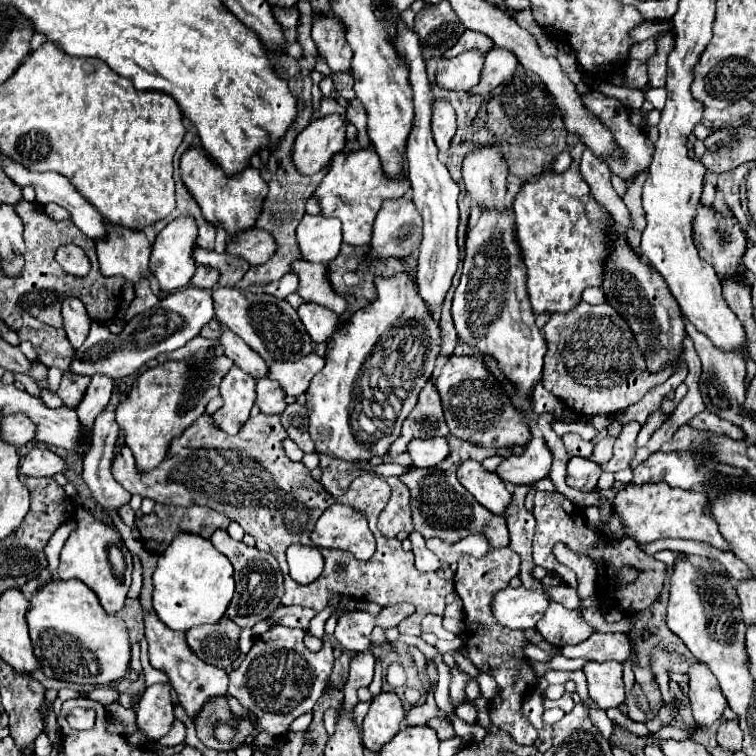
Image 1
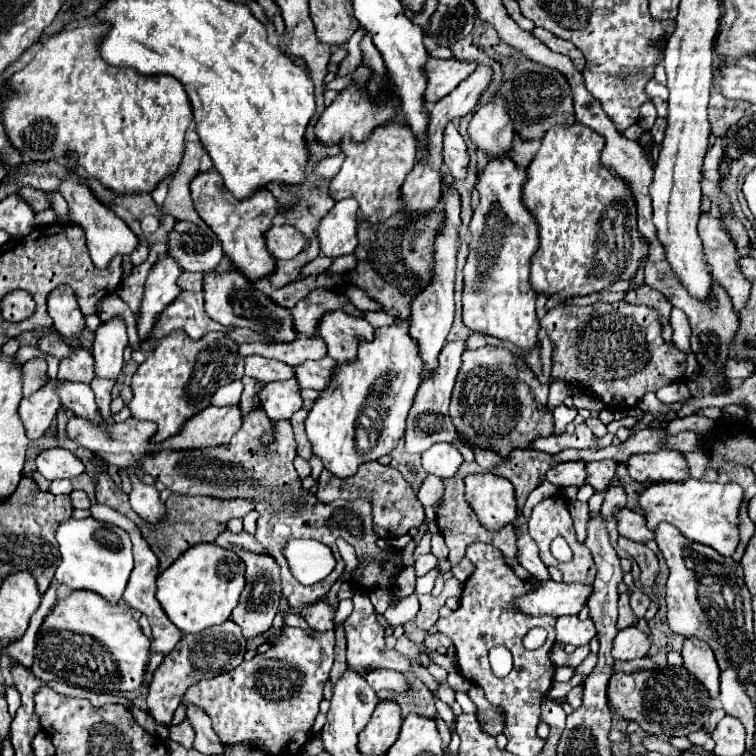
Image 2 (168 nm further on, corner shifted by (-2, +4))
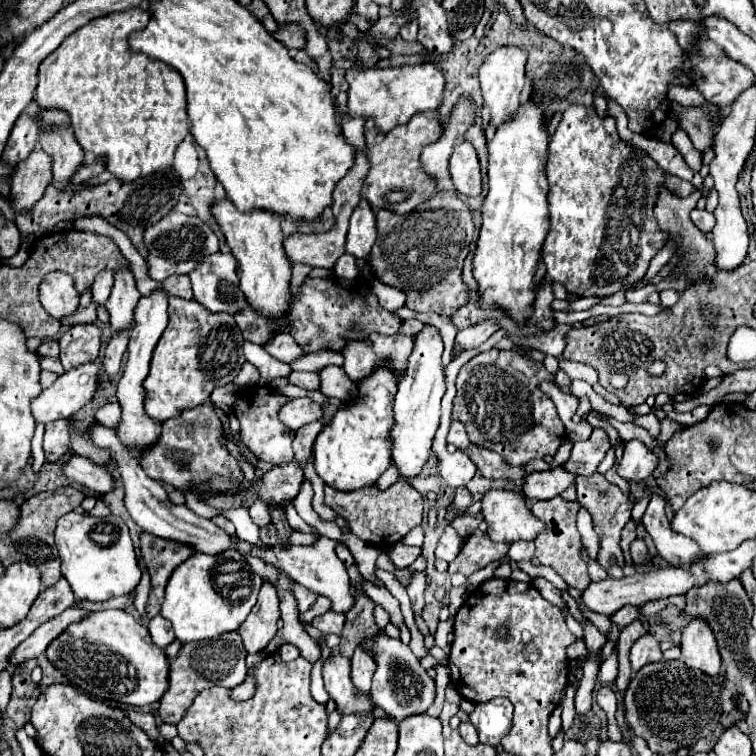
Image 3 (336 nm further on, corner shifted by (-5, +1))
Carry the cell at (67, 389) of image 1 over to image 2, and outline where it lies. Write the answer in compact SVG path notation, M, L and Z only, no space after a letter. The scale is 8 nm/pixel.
M75 343L73 345L73 355L61 359L59 379L91 383L95 379L95 367L93 367L93 355L91 355L91 351L81 347L79 343Z

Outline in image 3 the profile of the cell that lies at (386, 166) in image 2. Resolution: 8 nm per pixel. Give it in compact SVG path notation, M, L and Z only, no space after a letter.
M418 112L412 116L406 124L380 134L372 126L372 122L364 124L364 136L366 136L366 158L370 164L368 176L362 182L360 196L366 198L372 206L372 210L392 210L394 214L406 214L414 210L418 204L432 198L436 192L434 182L420 170L420 152L424 146L436 142L440 136L440 124L438 124L438 112Z

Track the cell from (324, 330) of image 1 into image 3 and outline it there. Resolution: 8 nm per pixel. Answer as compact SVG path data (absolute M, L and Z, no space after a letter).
M372 332L366 340L348 340L342 356L344 356L344 372L358 382L360 378L366 378L376 366L376 362L392 362L392 368L402 376L404 374L404 362L408 362L408 354L412 352L414 338L404 334L376 334Z

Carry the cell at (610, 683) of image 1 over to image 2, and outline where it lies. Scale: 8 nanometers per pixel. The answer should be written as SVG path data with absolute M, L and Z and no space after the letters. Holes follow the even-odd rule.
M665 665L659 671L645 669L637 673L615 673L609 691L609 703L627 721L635 721L649 735L663 737L687 737L693 731L707 727L709 715L715 709L715 701L709 691L689 673L683 665ZM645 695L645 699L643 699Z

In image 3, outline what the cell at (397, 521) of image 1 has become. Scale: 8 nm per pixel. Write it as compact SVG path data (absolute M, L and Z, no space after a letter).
M404 480L394 482L388 490L380 490L376 484L352 492L342 492L332 486L324 486L324 494L324 504L348 520L352 534L378 548L388 548L400 542L414 526L420 526L422 522L424 498Z

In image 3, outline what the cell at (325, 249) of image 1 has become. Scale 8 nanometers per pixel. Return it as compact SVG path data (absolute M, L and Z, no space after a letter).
M360 200L350 216L350 228L346 234L344 250L356 258L366 258L376 240L376 218L368 202Z

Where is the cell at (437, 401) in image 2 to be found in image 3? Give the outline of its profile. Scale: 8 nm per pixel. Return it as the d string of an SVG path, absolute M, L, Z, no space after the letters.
M482 322L482 324L476 324L476 326L464 328L456 334L456 344L462 348L462 352L474 350L482 342L486 342L496 330L498 330L498 326L494 322Z

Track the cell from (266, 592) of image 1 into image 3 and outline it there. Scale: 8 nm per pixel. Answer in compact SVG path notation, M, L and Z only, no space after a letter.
M268 580L262 582L258 602L248 614L248 618L238 628L246 652L260 652L268 646L268 642L274 638L278 630L278 618L280 618L280 600L274 584Z

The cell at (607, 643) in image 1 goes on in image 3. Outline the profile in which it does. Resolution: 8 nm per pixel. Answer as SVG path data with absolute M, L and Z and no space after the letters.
M644 634L642 638L638 638L634 642L634 646L630 648L630 662L632 662L634 672L638 672L642 666L646 666L650 662L658 662L660 658L662 658L660 644L650 634Z

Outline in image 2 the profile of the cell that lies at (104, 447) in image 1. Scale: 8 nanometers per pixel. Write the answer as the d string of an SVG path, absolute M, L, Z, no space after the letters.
M93 379L91 381L91 389L95 393L95 401L103 413L105 419L111 417L109 413L109 403L111 403L111 389L113 389L115 381L113 379Z

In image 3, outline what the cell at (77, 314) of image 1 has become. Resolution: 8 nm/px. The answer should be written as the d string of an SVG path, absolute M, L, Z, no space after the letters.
M64 272L46 274L44 282L40 284L40 302L56 320L72 316L78 310L78 294L74 290L72 276Z

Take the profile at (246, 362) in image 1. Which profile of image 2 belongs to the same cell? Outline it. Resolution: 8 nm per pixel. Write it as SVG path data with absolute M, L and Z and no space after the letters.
M259 355L245 357L245 375L257 381L285 381L293 379L293 367L275 359L265 359Z

